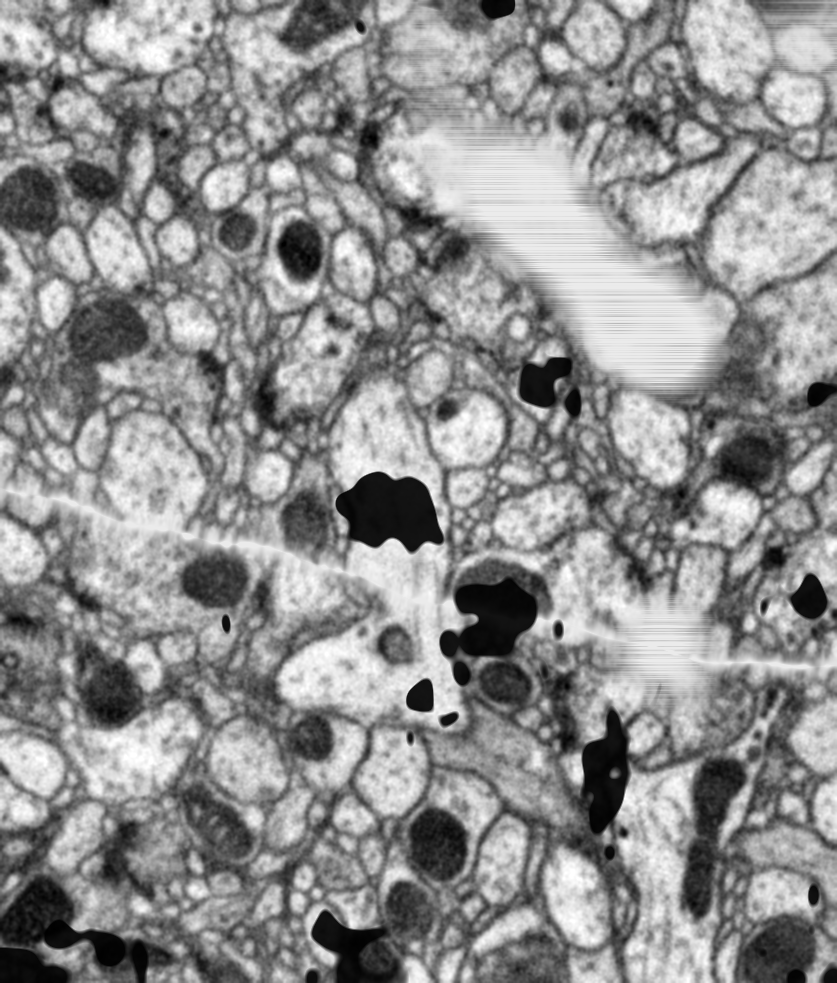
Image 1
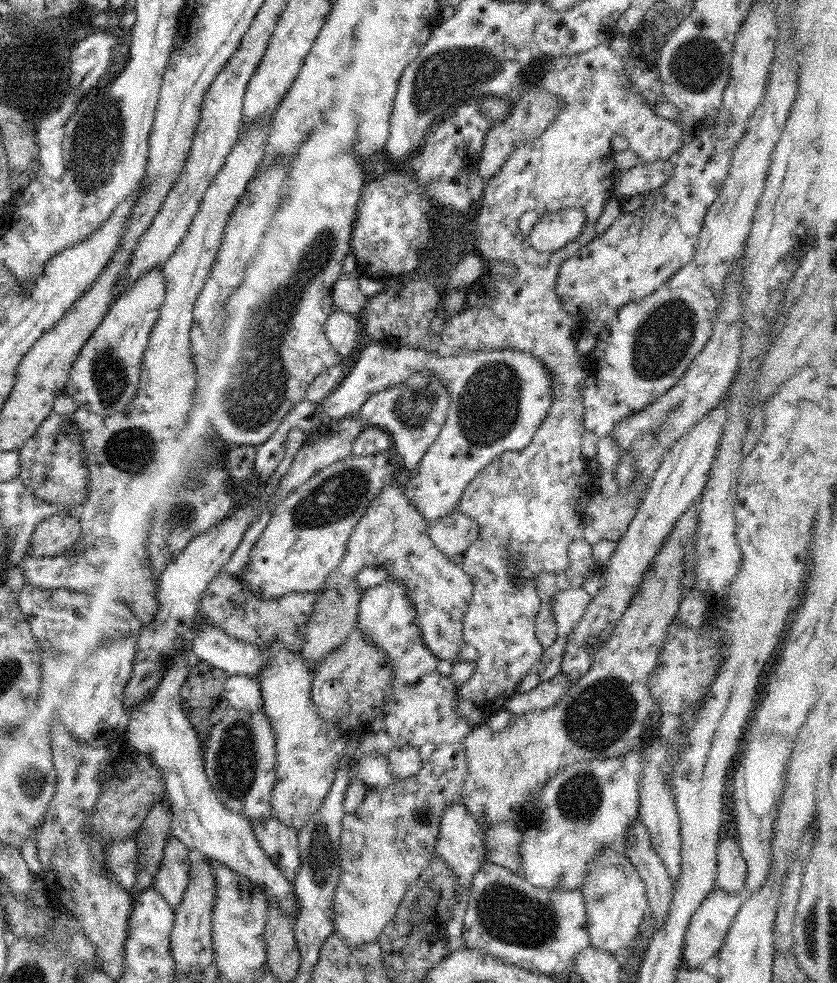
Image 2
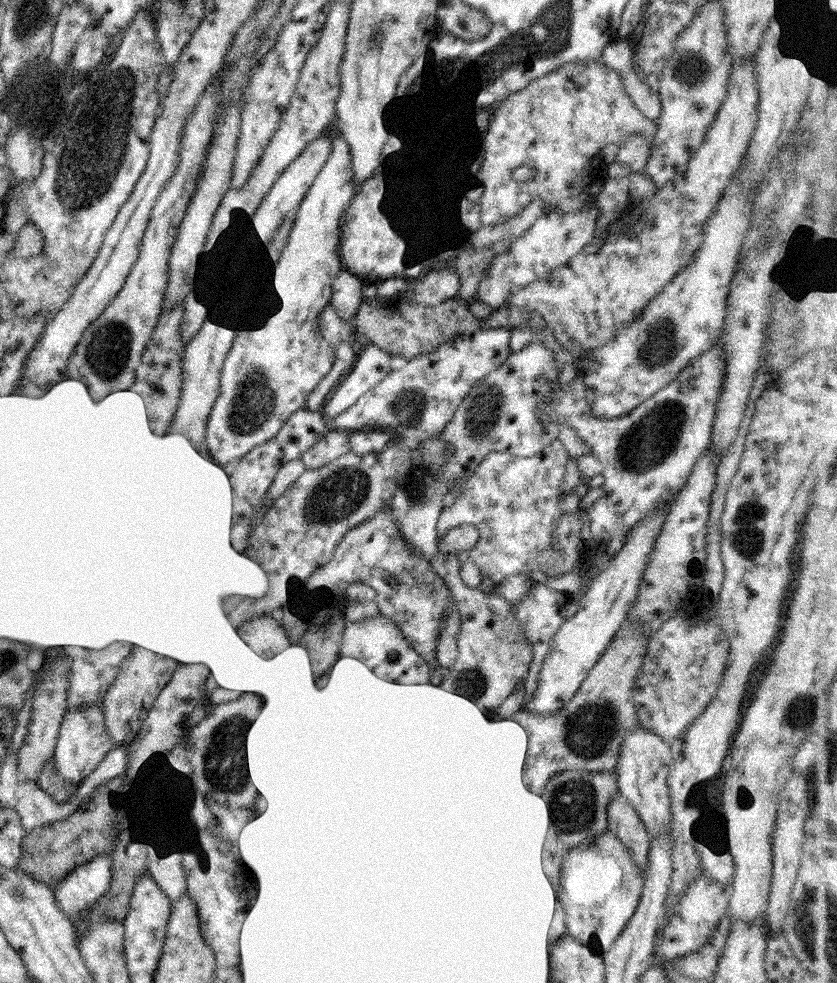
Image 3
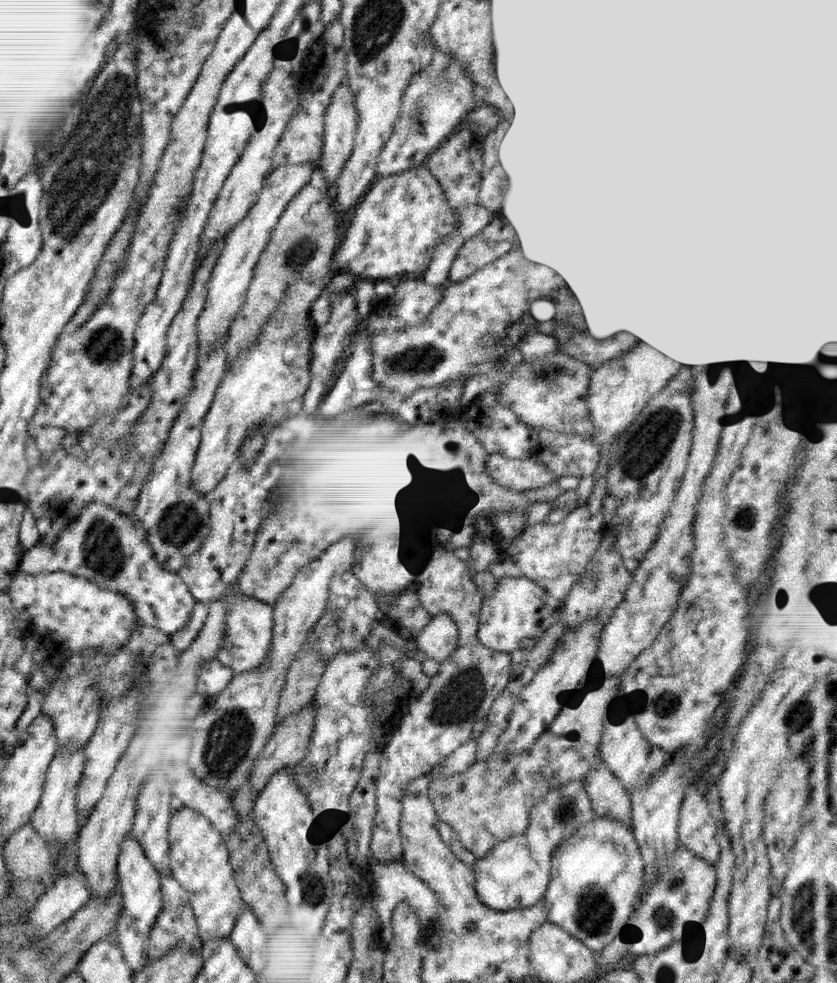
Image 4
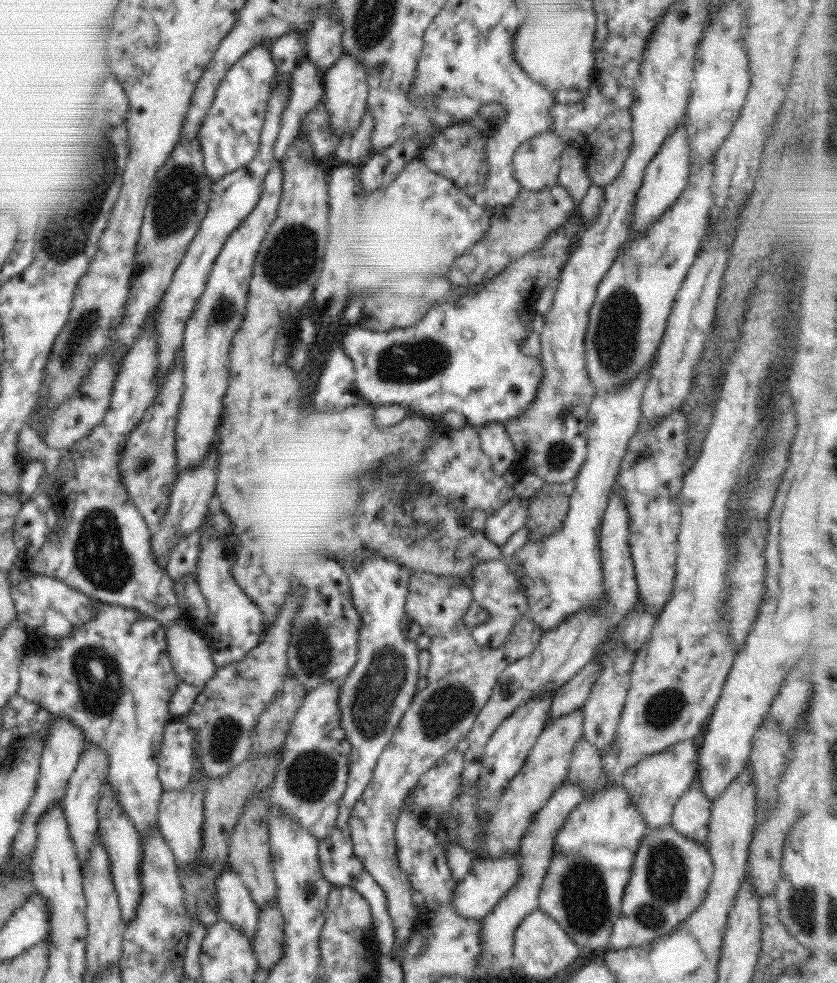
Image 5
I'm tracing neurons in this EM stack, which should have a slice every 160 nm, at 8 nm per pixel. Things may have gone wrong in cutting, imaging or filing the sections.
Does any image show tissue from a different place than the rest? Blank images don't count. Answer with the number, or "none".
1

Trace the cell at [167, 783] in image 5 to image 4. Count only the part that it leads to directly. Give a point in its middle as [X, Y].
[218, 809]

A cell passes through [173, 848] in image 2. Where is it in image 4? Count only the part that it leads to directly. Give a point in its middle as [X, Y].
[151, 827]

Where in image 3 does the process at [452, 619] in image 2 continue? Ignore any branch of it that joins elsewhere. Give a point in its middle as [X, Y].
[409, 594]

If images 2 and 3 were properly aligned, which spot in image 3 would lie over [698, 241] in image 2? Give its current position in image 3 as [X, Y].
[696, 246]

